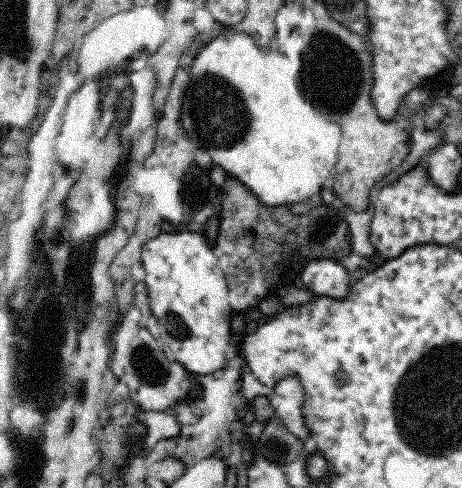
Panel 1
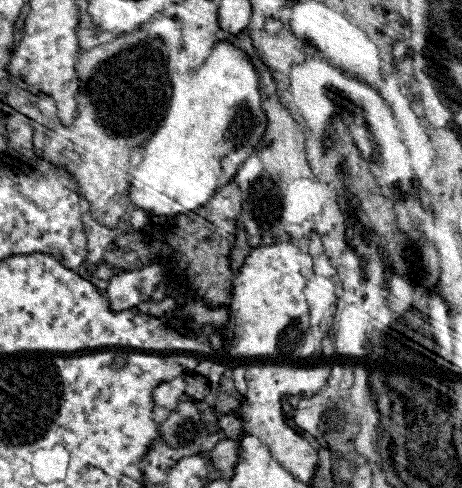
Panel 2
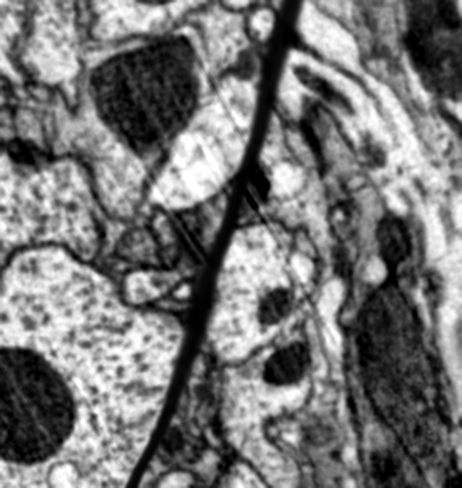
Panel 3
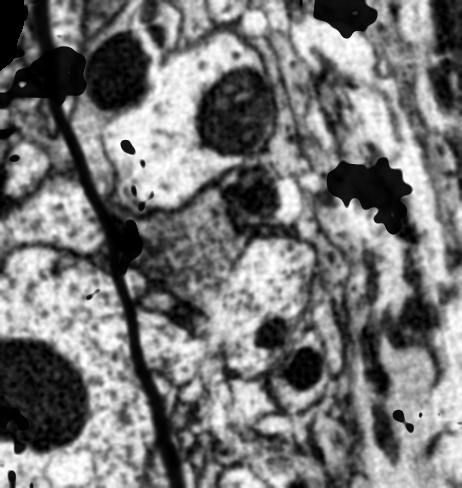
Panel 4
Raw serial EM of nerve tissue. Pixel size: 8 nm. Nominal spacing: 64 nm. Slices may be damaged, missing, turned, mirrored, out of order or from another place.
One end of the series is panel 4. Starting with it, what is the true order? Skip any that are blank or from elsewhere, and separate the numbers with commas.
4, 1, 2, 3

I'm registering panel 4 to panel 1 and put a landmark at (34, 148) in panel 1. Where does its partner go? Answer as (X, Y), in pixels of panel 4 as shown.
(421, 149)

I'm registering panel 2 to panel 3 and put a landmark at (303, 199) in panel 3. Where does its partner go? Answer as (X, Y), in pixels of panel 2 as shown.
(317, 219)

